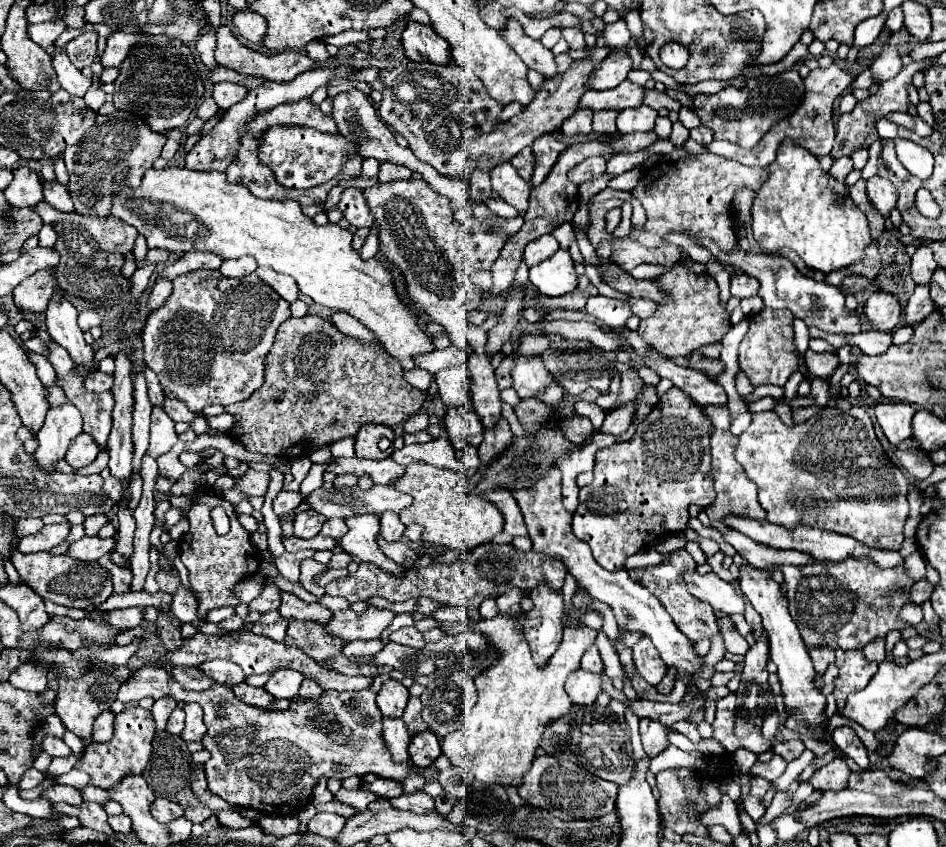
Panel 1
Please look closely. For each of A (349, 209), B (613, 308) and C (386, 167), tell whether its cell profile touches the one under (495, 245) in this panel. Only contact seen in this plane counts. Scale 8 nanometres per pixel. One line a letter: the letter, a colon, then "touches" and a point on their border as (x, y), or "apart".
A: touches (368, 206)
B: apart
C: touches (393, 181)

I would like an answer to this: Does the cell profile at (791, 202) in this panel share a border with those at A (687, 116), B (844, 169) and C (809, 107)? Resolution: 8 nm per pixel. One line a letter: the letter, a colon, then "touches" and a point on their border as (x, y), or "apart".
A: apart
B: touches (834, 177)
C: touches (794, 144)

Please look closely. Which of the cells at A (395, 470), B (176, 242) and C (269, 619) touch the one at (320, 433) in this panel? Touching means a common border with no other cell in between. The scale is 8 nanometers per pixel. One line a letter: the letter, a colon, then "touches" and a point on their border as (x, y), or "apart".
A: apart
B: touches (394, 358)
C: apart

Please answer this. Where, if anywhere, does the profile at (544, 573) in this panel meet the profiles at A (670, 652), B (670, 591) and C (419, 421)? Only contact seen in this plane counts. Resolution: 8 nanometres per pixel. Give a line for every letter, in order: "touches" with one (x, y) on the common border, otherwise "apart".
A: touches (552, 557)
B: apart
C: apart

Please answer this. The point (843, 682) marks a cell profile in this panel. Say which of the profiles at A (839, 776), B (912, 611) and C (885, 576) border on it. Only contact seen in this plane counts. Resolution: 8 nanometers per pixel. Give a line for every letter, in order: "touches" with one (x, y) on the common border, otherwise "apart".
A: apart
B: apart
C: touches (848, 649)

